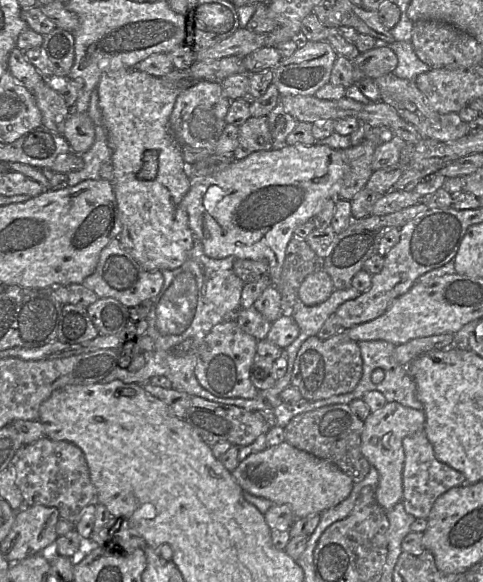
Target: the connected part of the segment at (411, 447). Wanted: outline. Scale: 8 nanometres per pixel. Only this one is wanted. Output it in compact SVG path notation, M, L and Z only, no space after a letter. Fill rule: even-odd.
M423 430L407 436L403 439L405 461L403 468L403 497L402 503L405 511L416 519L427 519L435 501L453 487L461 486L466 482L465 476L440 462L434 453L432 444Z

